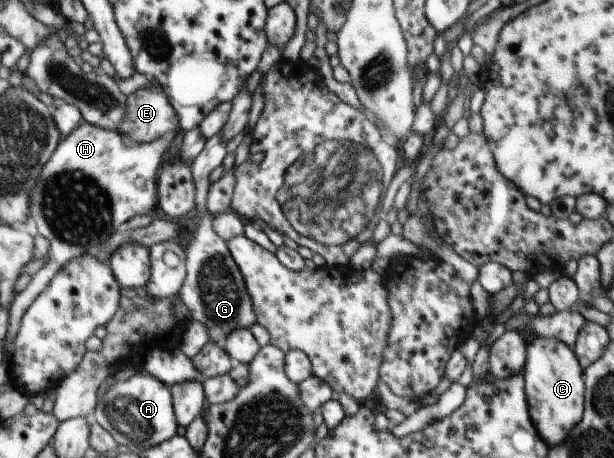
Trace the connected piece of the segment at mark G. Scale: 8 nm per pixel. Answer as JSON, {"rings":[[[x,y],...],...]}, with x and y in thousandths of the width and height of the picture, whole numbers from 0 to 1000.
{"rings":[[[353,288],[334,314],[331,330],[313,352],[311,373],[319,408],[318,448],[314,467],[321,469],[324,491],[305,535],[303,548],[303,607],[290,635],[293,653],[311,681],[311,699],[327,701],[342,740],[353,747],[360,736],[370,736],[386,716],[406,716],[417,705],[417,688],[410,653],[402,640],[399,616],[383,574],[368,526],[350,509],[345,493],[347,472],[336,456],[336,434],[342,406],[340,382],[347,369],[363,358],[370,338],[370,312],[365,299]]]}

